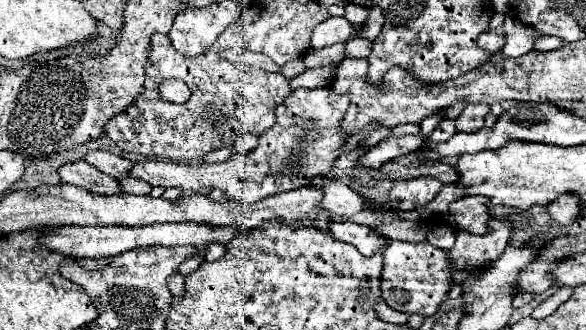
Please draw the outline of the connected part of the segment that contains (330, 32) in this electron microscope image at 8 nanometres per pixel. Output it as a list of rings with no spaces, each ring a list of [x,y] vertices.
[[[329,17],[327,21],[319,23],[311,35],[311,47],[327,47],[333,43],[345,43],[351,35],[353,27],[343,17]]]

